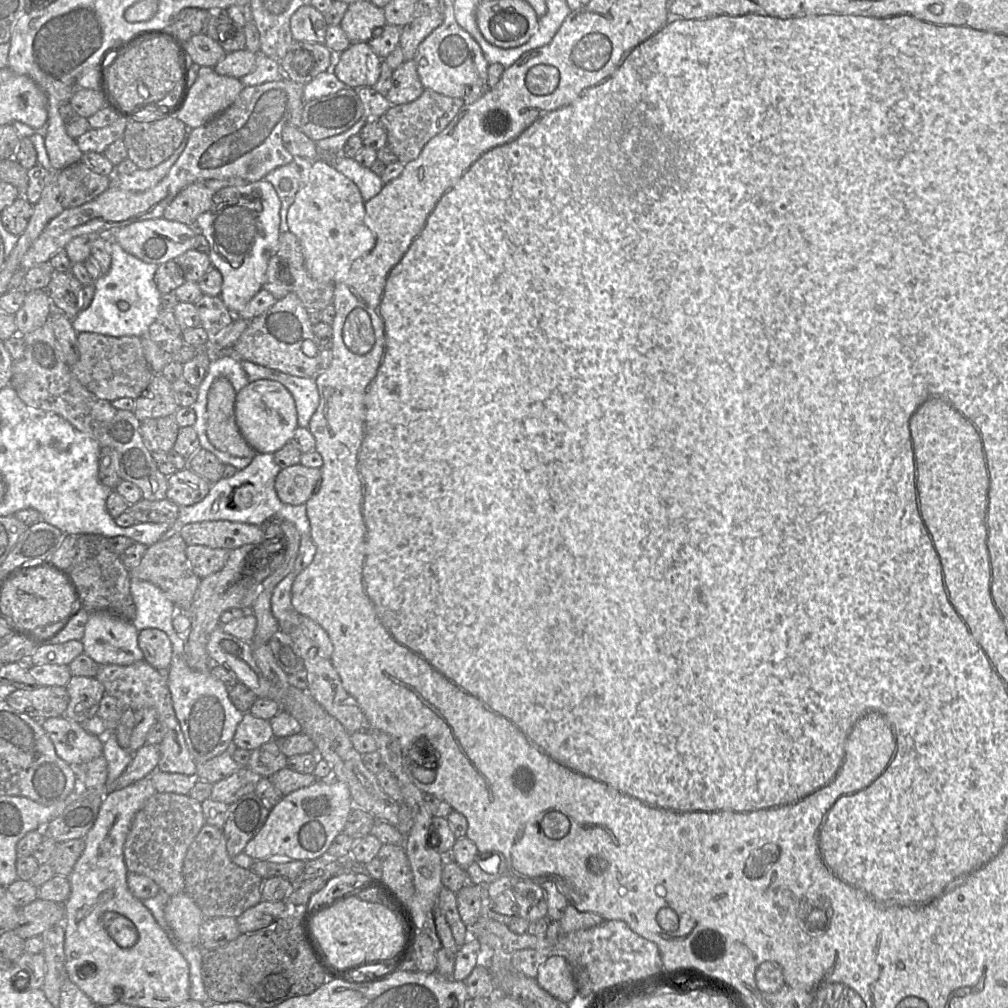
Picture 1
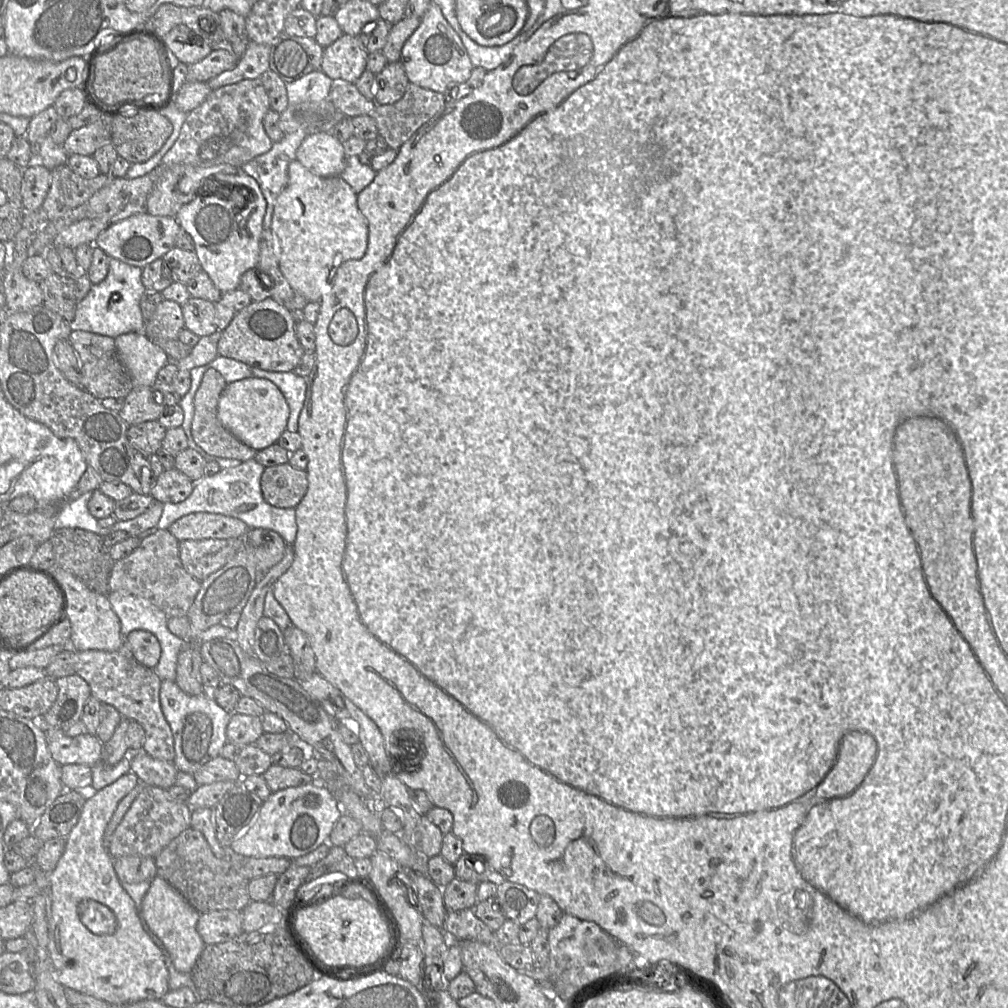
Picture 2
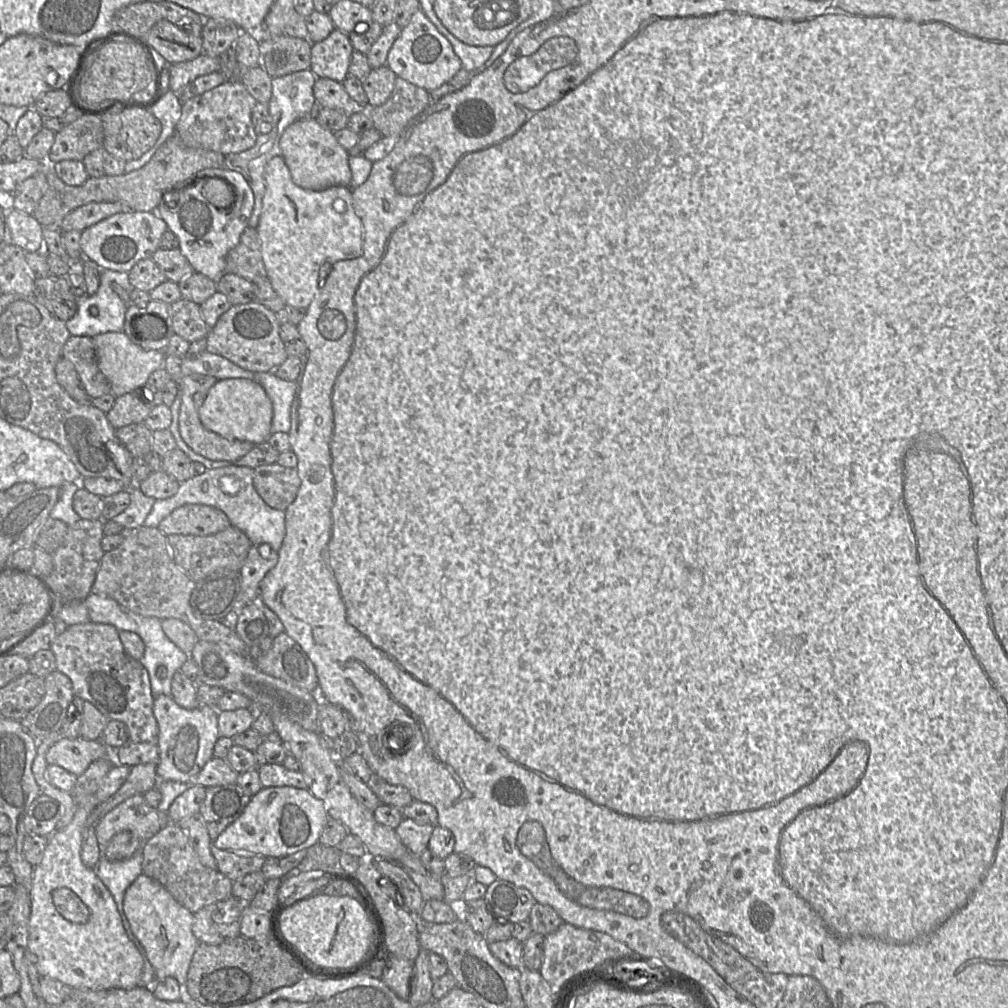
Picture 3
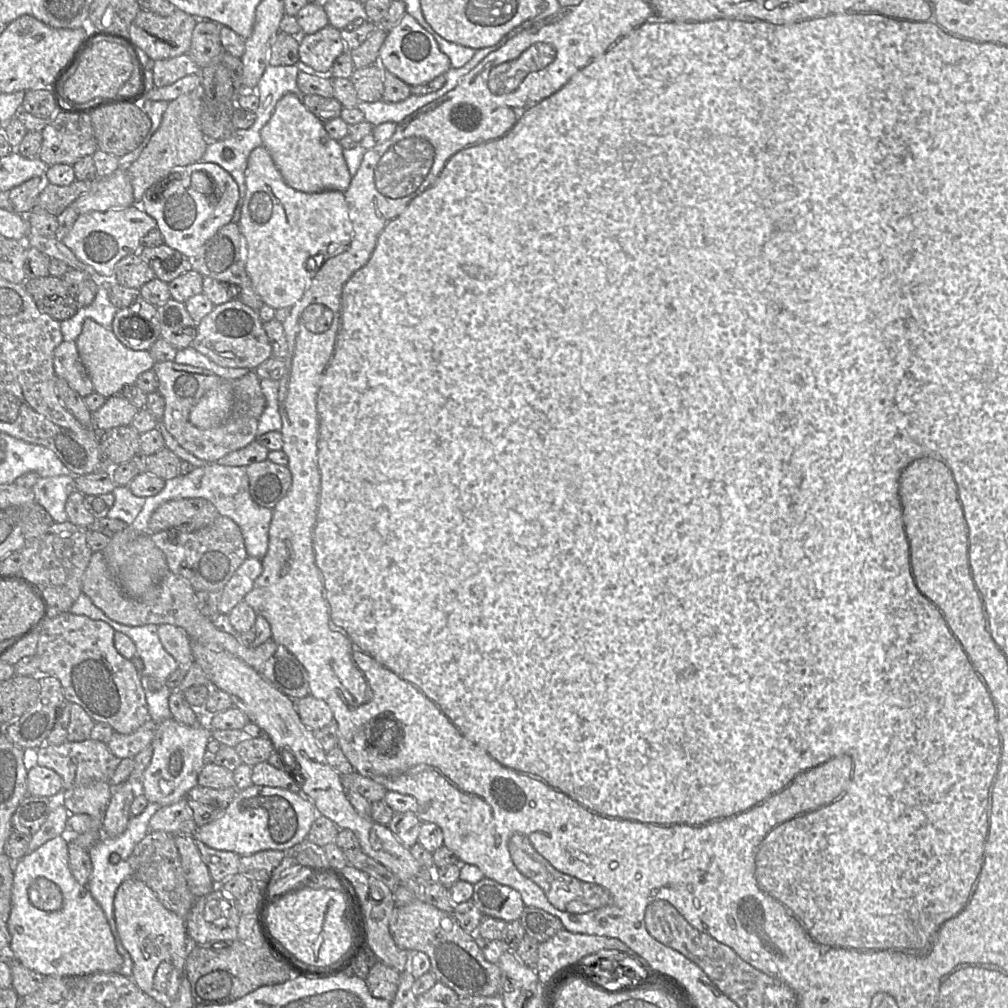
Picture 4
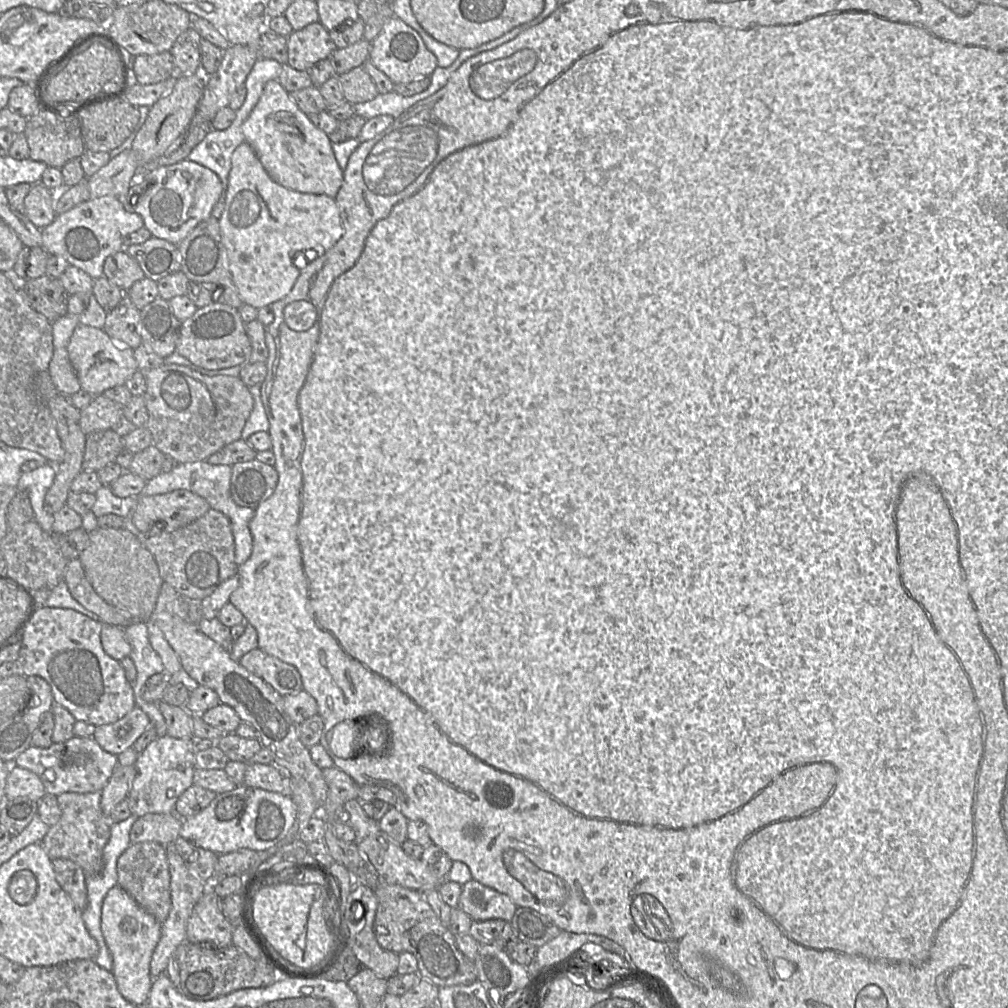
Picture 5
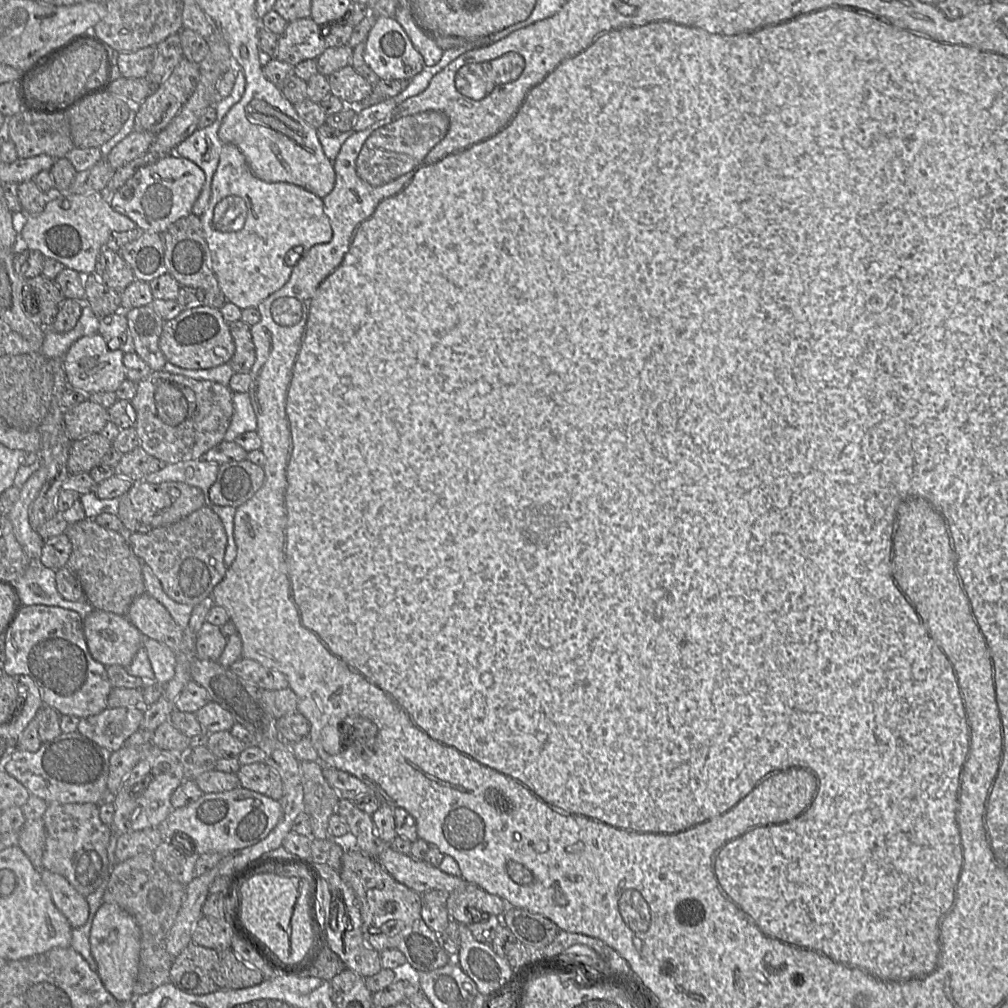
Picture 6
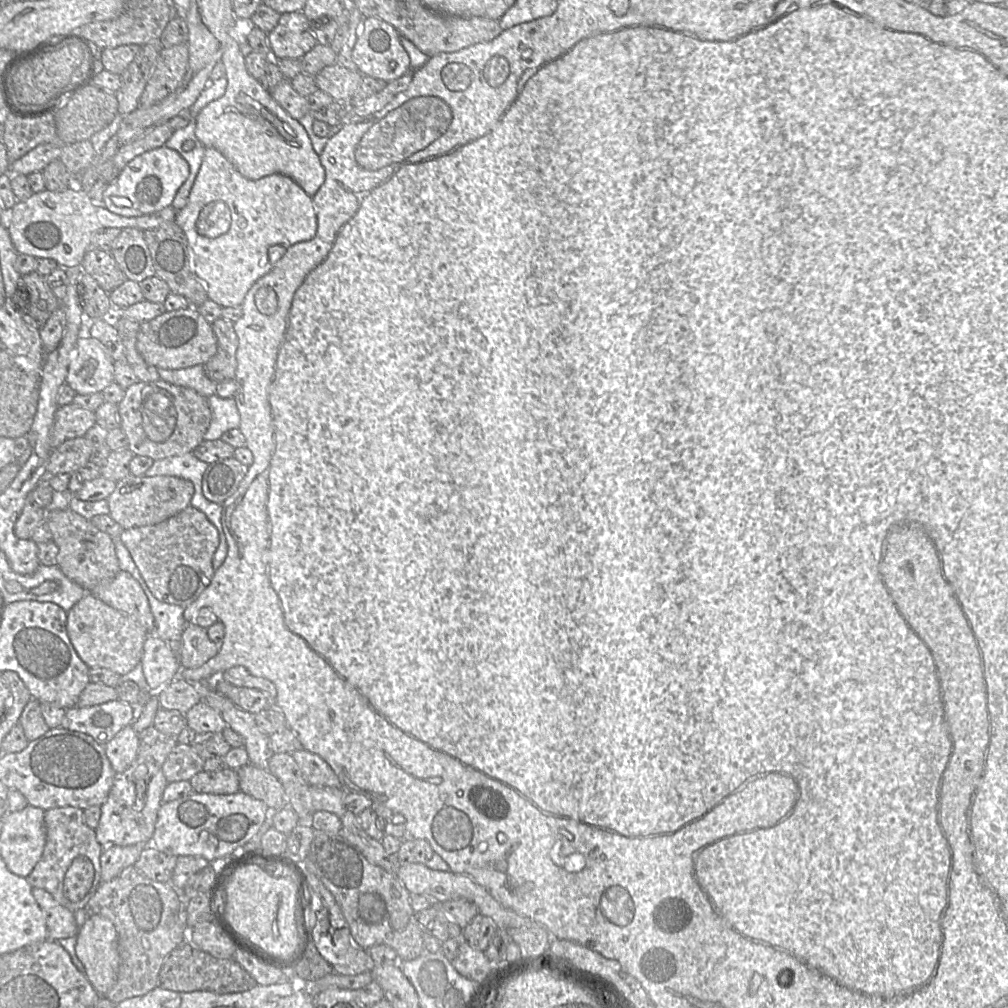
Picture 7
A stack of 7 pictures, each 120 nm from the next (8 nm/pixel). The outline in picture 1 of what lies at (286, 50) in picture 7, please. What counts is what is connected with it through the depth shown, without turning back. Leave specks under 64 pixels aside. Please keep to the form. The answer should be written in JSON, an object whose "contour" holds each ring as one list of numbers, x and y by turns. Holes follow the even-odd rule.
{"contour":[[367,42,351,43,346,50,335,55,335,61,331,70,347,87,372,87,377,82,381,73,381,63,383,60,376,55]]}

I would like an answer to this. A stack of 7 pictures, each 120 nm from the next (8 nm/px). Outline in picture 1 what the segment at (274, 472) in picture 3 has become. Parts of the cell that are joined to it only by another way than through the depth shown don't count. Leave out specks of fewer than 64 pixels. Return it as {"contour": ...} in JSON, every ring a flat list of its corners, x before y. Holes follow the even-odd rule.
{"contour":[[301,463,282,468,275,479,278,498,290,505,305,504,321,481,320,468,307,467]]}

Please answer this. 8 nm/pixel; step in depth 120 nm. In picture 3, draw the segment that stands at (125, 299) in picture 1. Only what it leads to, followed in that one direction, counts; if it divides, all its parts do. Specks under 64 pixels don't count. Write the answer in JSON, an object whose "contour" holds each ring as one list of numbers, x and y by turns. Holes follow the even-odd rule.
{"contour":[[100,266,101,284,98,291,92,296,80,299,78,310,75,316,65,322,65,325,72,336,94,337,106,332,123,332,125,314,128,308,120,296,112,289,112,284,116,283,128,293,135,289,129,281,128,272,119,272]]}

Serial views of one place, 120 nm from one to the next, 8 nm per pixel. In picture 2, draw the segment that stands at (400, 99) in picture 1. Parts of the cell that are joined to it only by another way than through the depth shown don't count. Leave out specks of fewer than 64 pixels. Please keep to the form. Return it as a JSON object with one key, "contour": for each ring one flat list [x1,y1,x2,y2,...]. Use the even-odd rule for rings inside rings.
{"contour":[[388,63,375,75,373,100,377,105,393,104,403,97,409,84,402,63]]}

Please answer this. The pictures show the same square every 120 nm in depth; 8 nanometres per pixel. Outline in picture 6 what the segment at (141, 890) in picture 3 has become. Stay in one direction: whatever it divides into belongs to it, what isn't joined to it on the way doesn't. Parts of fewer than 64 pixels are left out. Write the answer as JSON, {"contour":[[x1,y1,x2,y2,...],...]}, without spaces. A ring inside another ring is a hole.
{"contour":[[103,902,98,908,90,930,91,954,97,964,97,973,109,993,118,1001,133,1001,133,986,138,974,141,931,134,917,114,903]]}

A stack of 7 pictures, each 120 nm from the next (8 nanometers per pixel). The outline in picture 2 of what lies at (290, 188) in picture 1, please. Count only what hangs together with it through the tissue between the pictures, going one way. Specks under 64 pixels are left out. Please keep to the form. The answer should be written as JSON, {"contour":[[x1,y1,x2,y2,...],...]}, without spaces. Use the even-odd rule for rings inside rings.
{"contour":[[301,129,285,133,281,140,273,142,268,152,251,159,240,167,258,182,267,202,263,229,271,227,276,199,288,183,289,164,296,160,296,151,306,136,306,132]]}

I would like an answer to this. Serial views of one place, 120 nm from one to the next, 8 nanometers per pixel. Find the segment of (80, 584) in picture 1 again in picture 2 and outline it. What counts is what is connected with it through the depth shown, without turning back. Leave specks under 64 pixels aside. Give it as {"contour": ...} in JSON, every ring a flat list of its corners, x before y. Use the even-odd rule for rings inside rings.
{"contour":[[54,528,49,541,51,541,58,564,68,570,90,589,103,595,108,595,109,577,114,565,109,548,104,544,104,537,95,532,81,528]]}

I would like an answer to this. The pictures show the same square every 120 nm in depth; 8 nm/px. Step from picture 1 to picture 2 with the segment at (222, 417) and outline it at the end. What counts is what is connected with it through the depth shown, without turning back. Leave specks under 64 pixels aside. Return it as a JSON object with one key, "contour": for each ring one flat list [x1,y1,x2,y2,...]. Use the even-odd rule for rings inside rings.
{"contour":[[209,369,205,372,194,396,194,416,191,424,192,437,194,442,209,455,246,462,254,458,258,451,237,439,221,425,217,418,219,398,226,386,225,379,217,370]]}

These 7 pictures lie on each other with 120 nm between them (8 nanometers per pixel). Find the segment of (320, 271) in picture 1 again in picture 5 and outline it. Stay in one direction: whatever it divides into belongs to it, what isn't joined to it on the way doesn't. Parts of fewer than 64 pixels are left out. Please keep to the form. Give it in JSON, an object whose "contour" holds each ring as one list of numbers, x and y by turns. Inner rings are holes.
{"contour":[[247,142,238,145,231,156,219,226,239,298,256,309,284,298,300,271,321,252,332,248,343,235,335,199,281,186,269,176]]}

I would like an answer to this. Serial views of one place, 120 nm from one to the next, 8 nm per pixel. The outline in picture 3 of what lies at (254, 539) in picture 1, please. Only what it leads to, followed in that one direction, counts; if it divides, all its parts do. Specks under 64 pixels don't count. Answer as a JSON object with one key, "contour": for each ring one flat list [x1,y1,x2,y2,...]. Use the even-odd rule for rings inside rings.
{"contour":[[185,504,173,510,157,526,167,535,207,536,231,526,227,515,213,506]]}

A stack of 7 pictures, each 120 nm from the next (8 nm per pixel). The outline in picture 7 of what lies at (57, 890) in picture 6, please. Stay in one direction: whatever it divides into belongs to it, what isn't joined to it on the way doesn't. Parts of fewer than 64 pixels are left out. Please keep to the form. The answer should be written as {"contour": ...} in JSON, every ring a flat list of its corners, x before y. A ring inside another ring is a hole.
{"contour":[[33,888,33,895,46,919,46,940,58,942,61,939,77,935,79,927,74,912,60,905,44,889]]}

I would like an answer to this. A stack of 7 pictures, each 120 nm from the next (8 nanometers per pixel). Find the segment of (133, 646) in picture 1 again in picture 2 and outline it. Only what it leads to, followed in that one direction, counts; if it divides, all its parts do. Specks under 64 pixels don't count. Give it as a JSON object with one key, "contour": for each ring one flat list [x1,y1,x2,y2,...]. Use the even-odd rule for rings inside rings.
{"contour":[[60,565,43,569,61,589,64,598,63,619,67,618,71,624,69,645,75,651,104,650,116,651,124,643,126,637,121,633,120,621,113,611,107,595,90,589,74,574]]}

